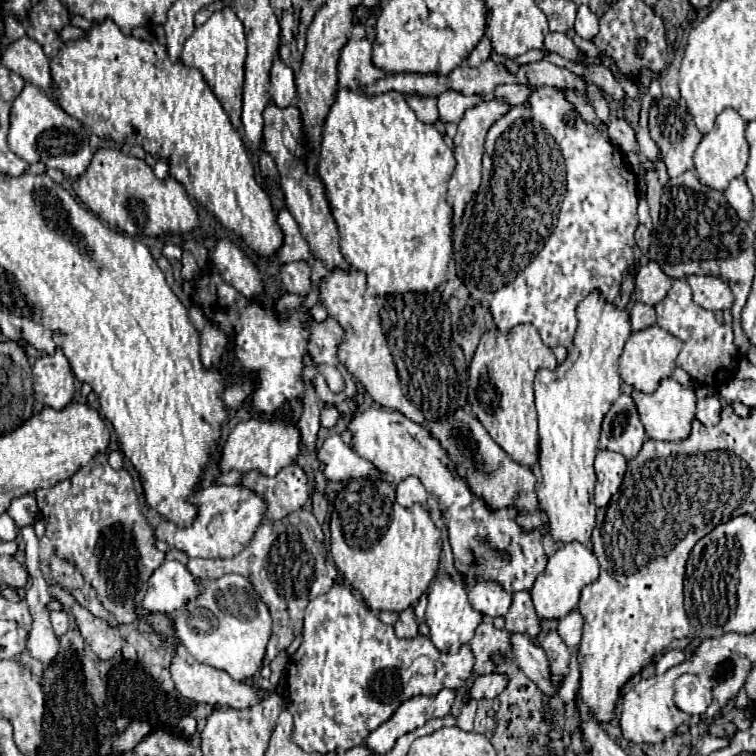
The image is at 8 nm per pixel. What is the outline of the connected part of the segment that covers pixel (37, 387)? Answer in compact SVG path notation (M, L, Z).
M62 350L54 356L40 356L32 366L34 384L34 412L44 408L62 410L74 398L74 372Z

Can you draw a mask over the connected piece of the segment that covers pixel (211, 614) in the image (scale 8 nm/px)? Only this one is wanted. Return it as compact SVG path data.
M226 574L218 580L208 580L202 594L188 602L186 610L188 614L176 624L176 634L194 660L228 672L236 682L244 682L260 670L272 632L272 618L248 578Z

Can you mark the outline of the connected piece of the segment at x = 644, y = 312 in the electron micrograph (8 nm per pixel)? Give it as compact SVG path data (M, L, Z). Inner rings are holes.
M636 302L632 306L632 310L630 310L630 324L632 324L634 332L644 330L648 326L654 326L656 324L656 312L654 312L654 308Z

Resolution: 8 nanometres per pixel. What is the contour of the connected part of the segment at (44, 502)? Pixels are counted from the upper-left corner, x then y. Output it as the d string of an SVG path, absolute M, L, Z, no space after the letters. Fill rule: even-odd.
M102 453L80 468L71 478L52 488L36 490L34 496L46 524L46 536L52 540L56 556L70 560L82 572L84 580L96 590L102 606L114 616L116 626L138 620L138 608L148 588L148 578L164 562L166 554L156 548L154 528L142 514L132 476L124 468L114 470L108 464L106 454Z

